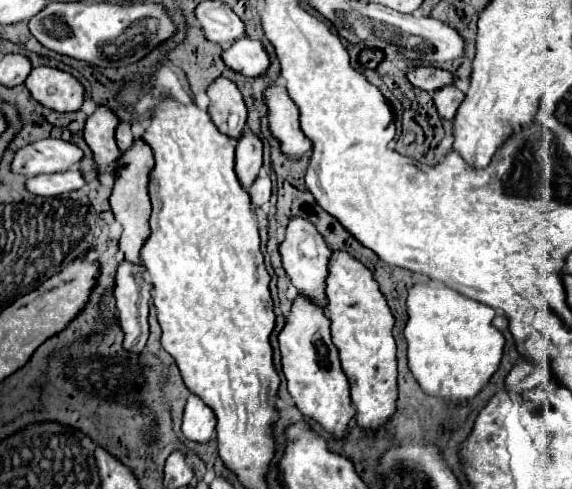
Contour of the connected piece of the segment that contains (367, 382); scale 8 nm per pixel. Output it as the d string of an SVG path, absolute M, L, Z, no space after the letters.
M345 250L331 252L325 290L325 312L331 320L331 340L339 350L343 372L351 384L351 398L357 406L357 424L363 428L377 428L395 412L397 402L397 358L395 340L391 336L393 314L373 272Z

